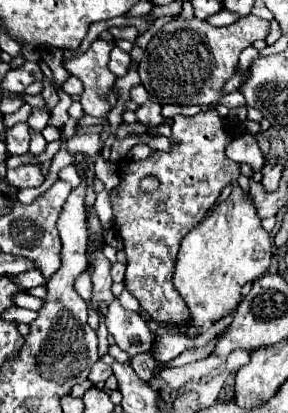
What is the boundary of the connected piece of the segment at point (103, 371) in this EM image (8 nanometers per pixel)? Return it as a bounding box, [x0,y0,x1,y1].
[89,359,113,383]

